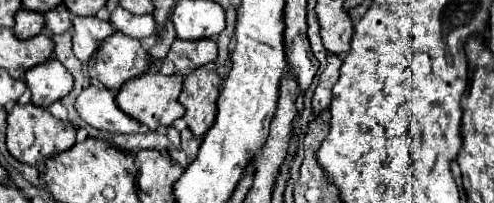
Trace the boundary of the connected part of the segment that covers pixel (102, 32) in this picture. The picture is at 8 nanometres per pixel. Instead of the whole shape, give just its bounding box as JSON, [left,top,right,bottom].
[73,17,113,63]

